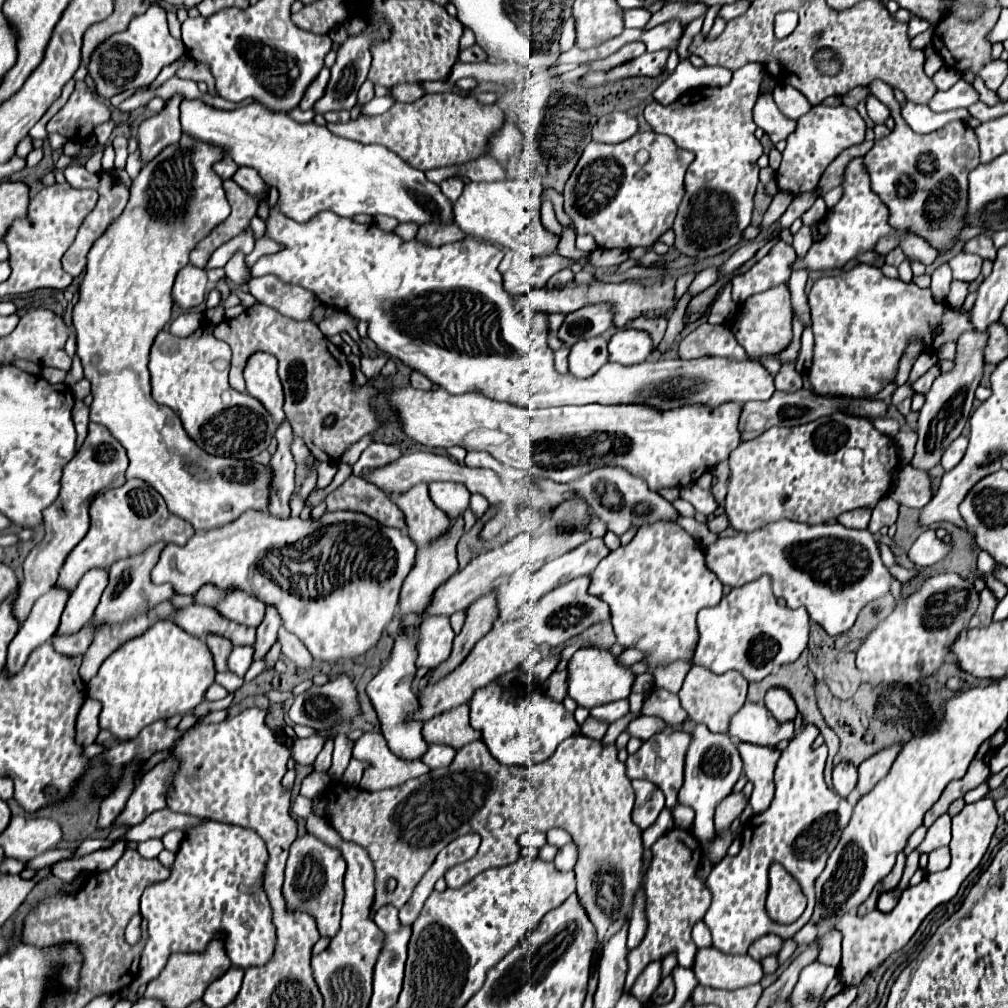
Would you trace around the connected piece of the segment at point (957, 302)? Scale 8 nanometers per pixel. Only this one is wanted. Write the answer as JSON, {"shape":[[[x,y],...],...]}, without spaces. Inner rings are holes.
{"shape":[[[953,280],[951,282],[951,290],[947,296],[947,302],[951,302],[951,306],[961,306],[965,302],[965,296],[969,292],[969,282],[963,280]]]}

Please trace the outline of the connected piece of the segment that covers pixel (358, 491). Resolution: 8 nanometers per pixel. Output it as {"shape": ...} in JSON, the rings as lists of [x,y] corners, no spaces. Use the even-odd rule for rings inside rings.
{"shape":[[[349,476],[337,490],[327,496],[325,502],[327,512],[361,512],[375,518],[383,526],[405,528],[403,512],[397,508],[397,504],[387,494],[379,492],[379,488],[373,488],[373,484],[359,476]]]}

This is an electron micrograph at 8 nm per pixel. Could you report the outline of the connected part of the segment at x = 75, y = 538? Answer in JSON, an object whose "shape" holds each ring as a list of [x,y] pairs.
{"shape":[[[89,422],[89,434],[79,448],[79,452],[73,456],[73,460],[63,470],[61,480],[61,492],[43,514],[45,524],[45,538],[29,552],[29,556],[23,562],[25,578],[17,588],[17,598],[11,602],[11,612],[21,624],[23,618],[29,616],[35,600],[49,592],[57,580],[57,574],[67,558],[67,554],[81,542],[81,538],[89,530],[89,504],[97,496],[97,492],[109,488],[109,486],[121,486],[125,482],[125,470],[129,466],[129,458],[125,448],[103,428],[101,424]]]}

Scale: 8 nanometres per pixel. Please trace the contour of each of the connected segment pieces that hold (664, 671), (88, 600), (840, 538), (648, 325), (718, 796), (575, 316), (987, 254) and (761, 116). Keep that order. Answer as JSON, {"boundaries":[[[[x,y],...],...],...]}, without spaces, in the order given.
{"boundaries":[[[[683,662],[671,664],[671,668],[655,668],[653,672],[655,686],[677,694],[683,684],[683,676],[687,674],[687,668],[691,668],[691,664],[683,664]]],[[[107,570],[87,572],[79,580],[73,594],[69,596],[55,636],[69,636],[69,634],[79,632],[79,628],[83,628],[91,620],[93,610],[105,586],[107,586]]],[[[779,520],[779,524],[769,524],[767,528],[755,532],[739,532],[731,538],[719,538],[715,544],[705,550],[707,566],[719,576],[719,580],[731,588],[743,586],[745,582],[753,582],[755,578],[769,574],[773,578],[773,592],[777,598],[785,598],[789,608],[805,606],[809,618],[821,624],[831,636],[837,636],[849,630],[859,614],[859,610],[885,594],[889,594],[891,584],[897,580],[889,568],[883,564],[879,556],[879,544],[869,530],[845,528],[839,522],[819,524],[815,528],[807,524],[799,524],[793,520]]],[[[641,316],[641,318],[633,320],[631,326],[633,326],[633,328],[643,328],[643,330],[651,332],[651,336],[653,336],[653,340],[655,340],[655,348],[657,348],[657,344],[661,342],[661,338],[663,338],[663,334],[665,334],[665,328],[667,328],[667,316],[653,316],[653,318]]],[[[697,724],[691,732],[693,740],[685,758],[685,784],[679,790],[677,802],[695,810],[695,836],[701,844],[709,846],[715,840],[715,826],[713,826],[715,808],[725,796],[729,796],[733,784],[741,776],[743,764],[735,748],[735,742],[731,740],[729,734],[711,732],[705,724]]],[[[597,302],[597,304],[587,304],[575,312],[571,312],[563,326],[559,328],[559,338],[571,346],[577,340],[585,340],[585,338],[595,338],[601,336],[607,328],[613,326],[613,318],[615,318],[615,310],[613,306],[607,302]]],[[[979,234],[979,236],[971,238],[969,242],[965,242],[963,250],[965,250],[965,252],[979,254],[981,258],[989,258],[989,260],[995,260],[995,254],[997,254],[997,248],[993,246],[991,238],[985,236],[985,234]]],[[[765,74],[763,82],[761,82],[761,94],[755,102],[755,108],[753,108],[753,118],[755,118],[755,124],[759,128],[763,128],[771,142],[777,144],[779,140],[787,138],[793,130],[795,130],[795,120],[789,120],[775,104],[773,100],[773,88],[777,86],[777,80],[769,74]]]]}

